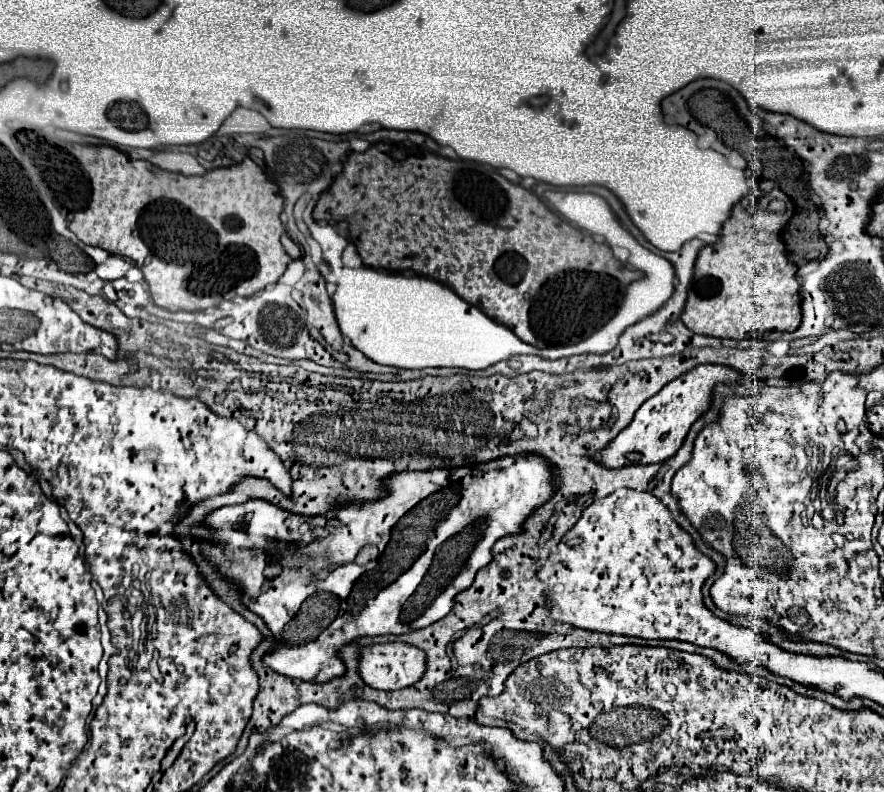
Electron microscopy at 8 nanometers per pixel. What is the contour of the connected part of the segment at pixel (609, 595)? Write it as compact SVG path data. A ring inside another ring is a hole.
M616 489L582 513L580 521L562 537L558 553L552 553L538 571L538 579L548 585L548 597L552 599L550 611L556 621L610 635L676 639L712 647L726 655L730 651L734 653L734 625L718 619L702 603L700 589L712 573L714 563L694 547L692 537L680 529L660 499L644 491Z

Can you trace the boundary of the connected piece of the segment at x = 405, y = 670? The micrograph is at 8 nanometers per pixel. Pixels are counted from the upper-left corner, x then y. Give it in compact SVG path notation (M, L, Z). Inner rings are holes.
M376 643L360 649L358 665L360 665L360 677L364 677L362 681L366 685L384 691L396 691L414 685L422 677L422 673L426 671L426 653L422 653L422 649L410 643Z

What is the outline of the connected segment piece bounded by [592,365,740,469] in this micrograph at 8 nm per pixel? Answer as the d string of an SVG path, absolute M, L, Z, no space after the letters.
M698 365L692 371L680 375L678 379L670 381L664 389L660 389L652 399L648 399L634 415L632 423L618 433L616 439L612 439L602 451L596 451L592 459L596 463L602 463L602 467L618 469L626 465L648 465L648 463L660 463L672 457L692 423L708 411L710 407L710 395L714 385L720 383L732 383L738 381L740 375L734 369L728 369L724 365Z

